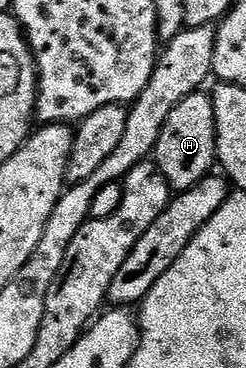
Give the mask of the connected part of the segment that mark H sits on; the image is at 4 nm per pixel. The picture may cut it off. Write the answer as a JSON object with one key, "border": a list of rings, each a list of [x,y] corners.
{"border":[[[199,90],[188,94],[164,122],[160,138],[154,147],[153,163],[164,174],[166,183],[175,193],[186,192],[196,186],[205,176],[215,171],[218,151],[216,150],[216,118],[214,117],[214,97]]]}

